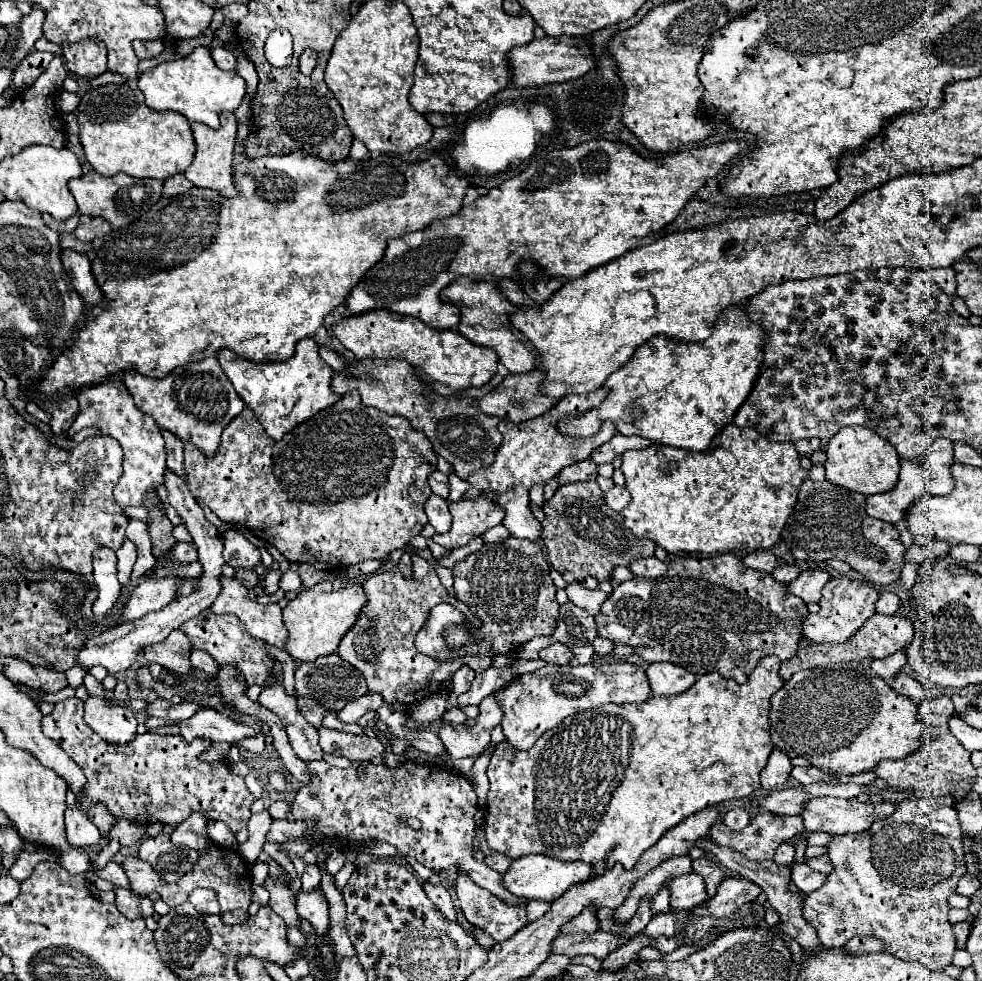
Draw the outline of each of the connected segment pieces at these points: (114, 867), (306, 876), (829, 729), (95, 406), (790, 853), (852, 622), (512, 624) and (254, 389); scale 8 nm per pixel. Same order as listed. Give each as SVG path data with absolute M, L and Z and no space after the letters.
M108 862L104 870L96 870L96 868L92 866L92 872L94 872L98 878L108 880L108 882L112 882L112 884L118 886L118 888L126 888L126 890L130 888L130 886L128 886L128 876L124 874L122 866L116 864L116 862Z
M310 864L302 874L302 890L312 892L320 884L320 868L316 864Z
M844 664L838 668L800 670L774 694L770 702L770 734L776 748L786 752L790 758L802 756L810 760L812 766L820 770L830 770L834 774L860 774L874 770L880 760L906 758L920 746L928 730L926 722L920 718L916 702L904 698L904 694L896 694L896 690L892 690L886 680L854 670L852 664Z
M110 380L95 386L90 386L78 394L80 412L74 418L74 424L68 432L72 438L78 430L94 426L102 430L104 434L118 440L118 444L124 450L124 462L122 462L122 476L118 484L114 486L114 500L120 506L142 506L142 500L150 488L164 486L164 474L166 474L166 452L164 452L164 440L160 434L160 428L156 426L154 418L148 414L142 414L136 406L132 396L128 394L126 386L120 380Z
M780 844L776 854L774 854L774 860L778 864L784 864L784 866L790 866L794 862L794 846L792 844Z
M832 578L826 588L824 588L824 596L820 600L820 612L818 614L810 614L804 620L804 638L812 640L812 642L846 642L848 638L852 638L852 634L856 634L856 630L860 630L860 626L872 618L872 614L876 614L876 600L880 598L880 592L870 586L866 580L852 580L852 578Z
M506 538L502 542L484 544L482 550L456 562L452 568L456 598L470 606L472 614L482 620L482 644L466 646L466 650L440 650L440 638L432 636L432 624L422 628L416 636L416 648L424 656L438 662L448 662L456 656L488 656L508 654L526 644L534 636L550 636L558 616L556 588L550 578L550 564L546 562L540 544L520 538Z
M312 338L300 340L300 348L286 362L256 364L244 358L234 358L234 352L228 348L218 352L218 360L238 396L256 414L258 422L262 424L266 434L270 434L272 440L280 440L300 422L306 422L320 410L336 404L340 398L330 388L334 370L320 358L318 344Z

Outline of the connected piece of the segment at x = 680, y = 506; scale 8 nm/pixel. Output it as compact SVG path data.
M728 424L722 434L716 434L710 448L704 452L688 452L664 444L652 444L644 450L628 450L622 454L622 472L632 502L624 508L626 526L636 538L648 538L662 546L668 554L700 552L754 552L768 550L780 542L782 528L794 510L802 482L810 476L800 466L800 454L794 444L770 442L756 430L740 430Z

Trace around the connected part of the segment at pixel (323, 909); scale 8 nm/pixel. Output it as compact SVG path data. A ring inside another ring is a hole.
M320 886L314 890L314 894L298 894L298 916L308 920L314 930L316 930L316 940L318 940L318 946L324 942L324 938L320 936L322 932L328 930L328 902L324 902L324 894L320 894Z

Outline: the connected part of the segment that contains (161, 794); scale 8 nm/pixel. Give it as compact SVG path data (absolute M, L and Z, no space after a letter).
M68 698L58 702L50 716L42 718L42 732L58 742L88 778L84 800L78 800L82 812L86 812L92 802L104 802L116 818L138 824L178 824L184 822L190 812L202 812L208 820L222 820L232 832L248 824L254 796L248 792L244 780L228 770L224 760L212 764L200 762L198 756L208 750L208 740L198 738L188 744L182 736L158 736L148 732L128 744L114 746L102 742L84 724L82 714L84 702L80 698Z

